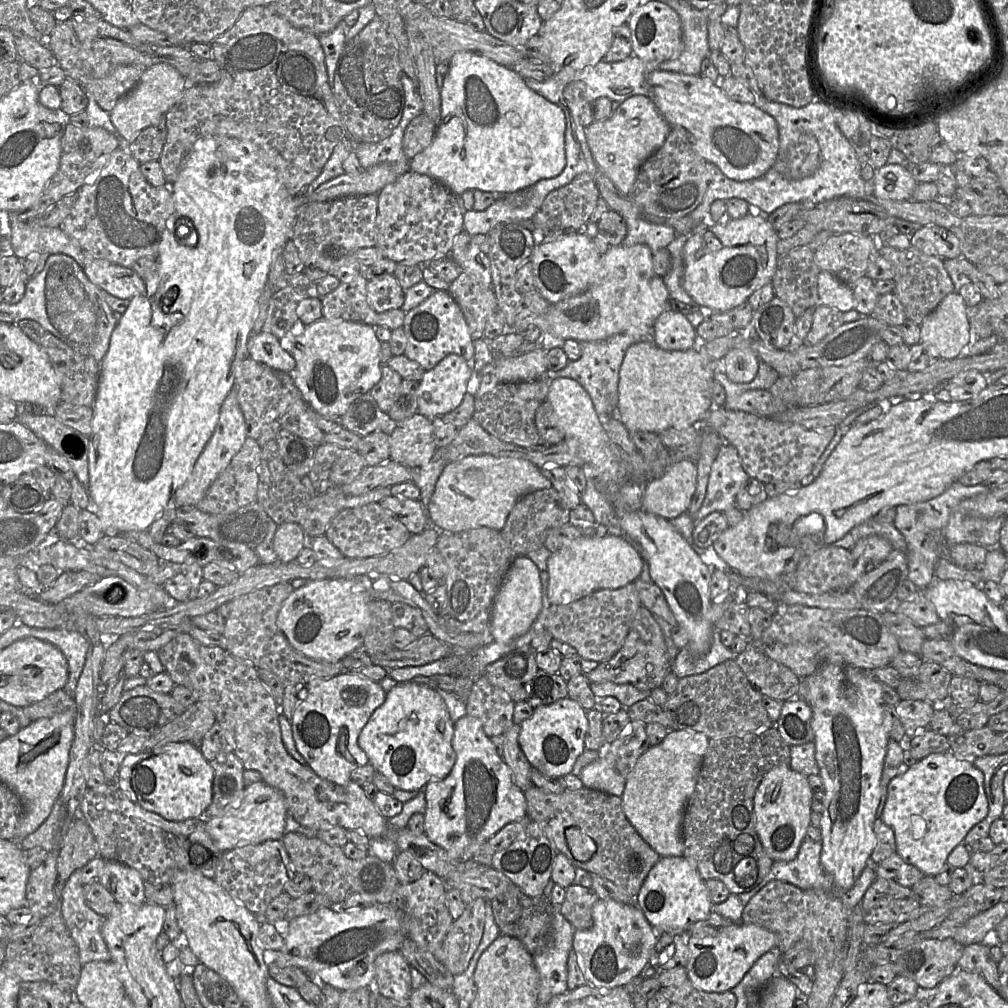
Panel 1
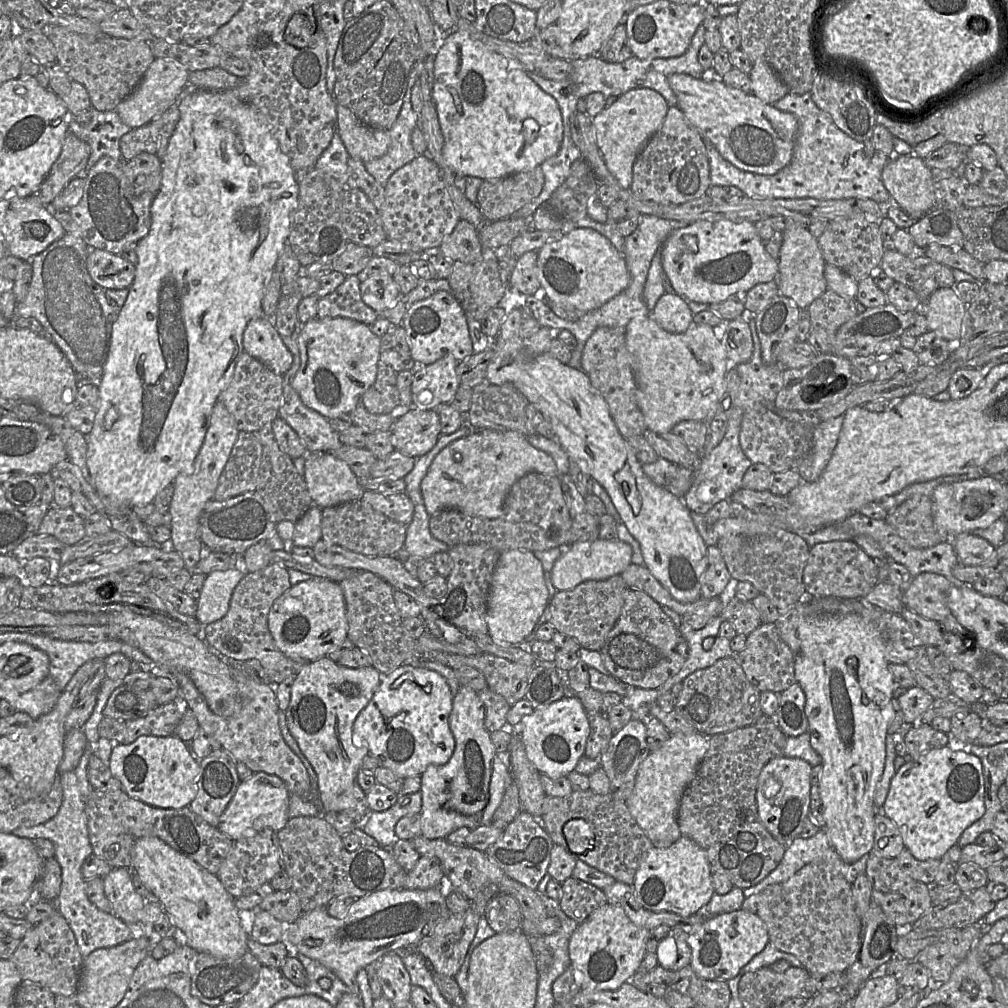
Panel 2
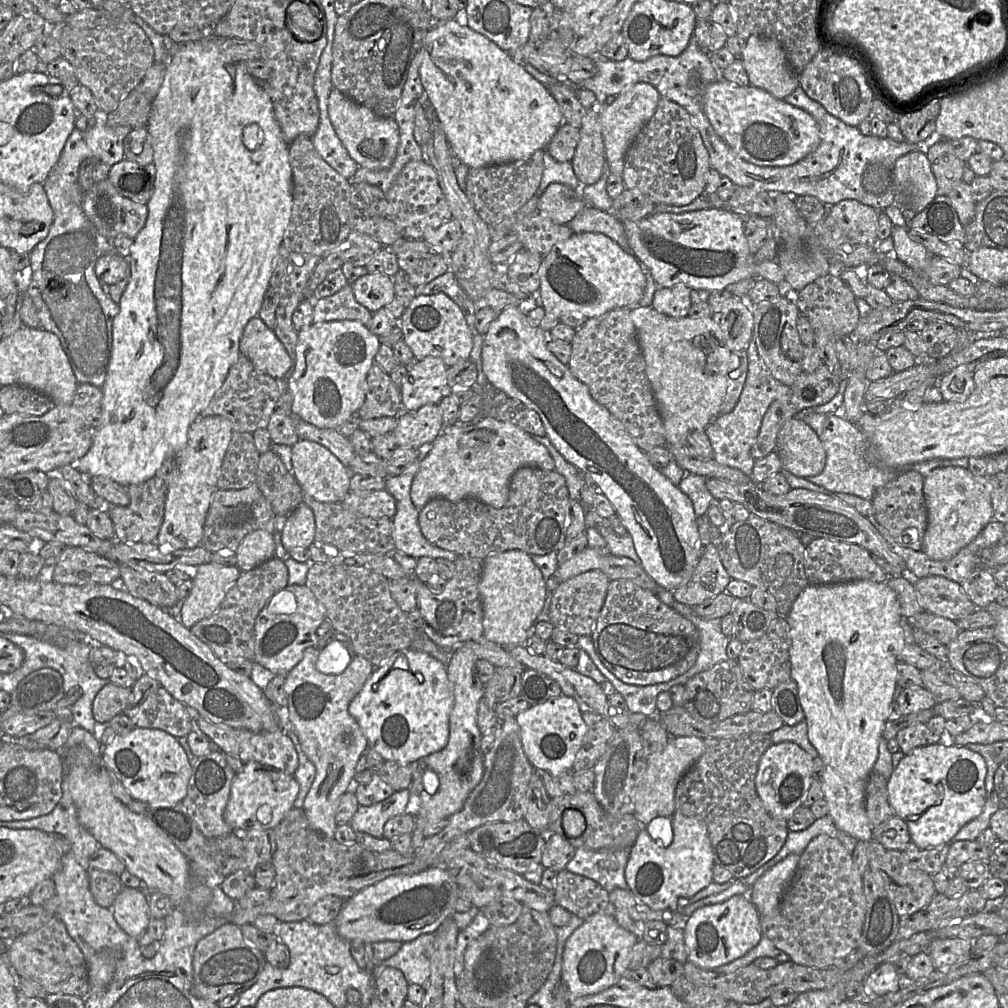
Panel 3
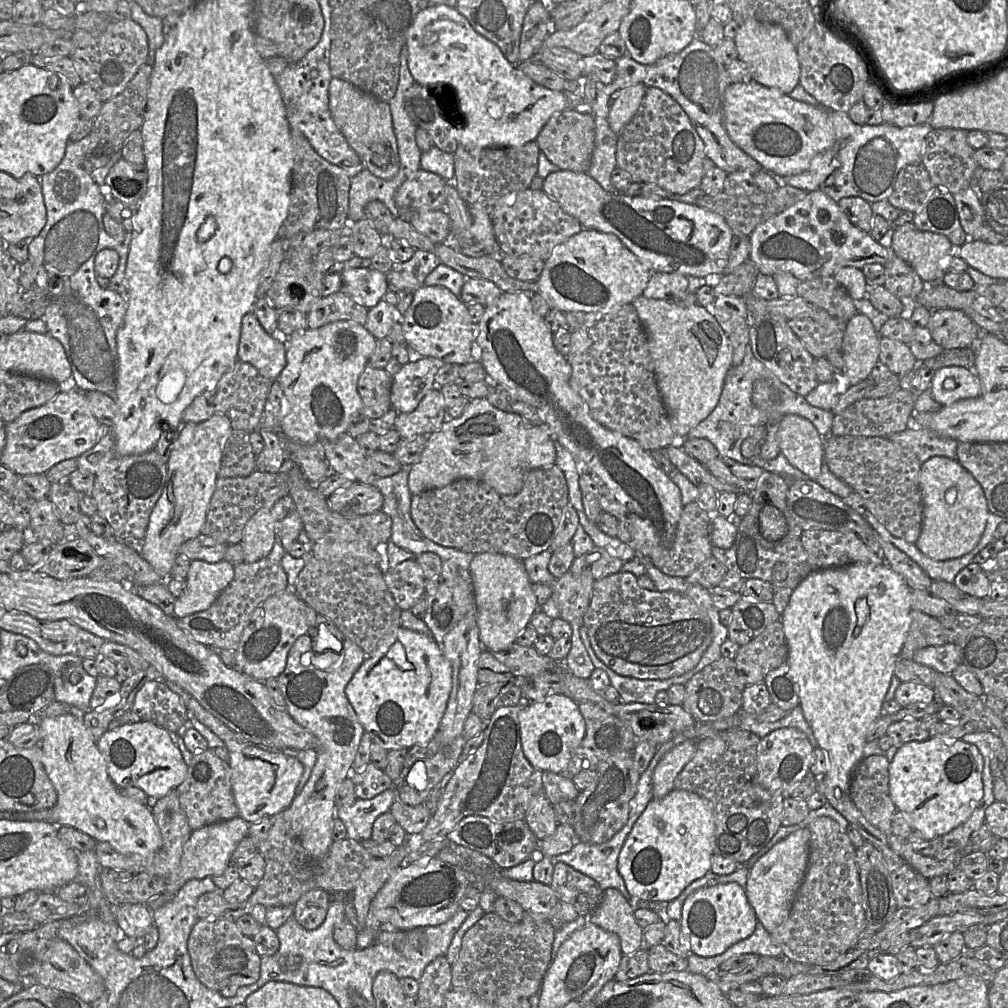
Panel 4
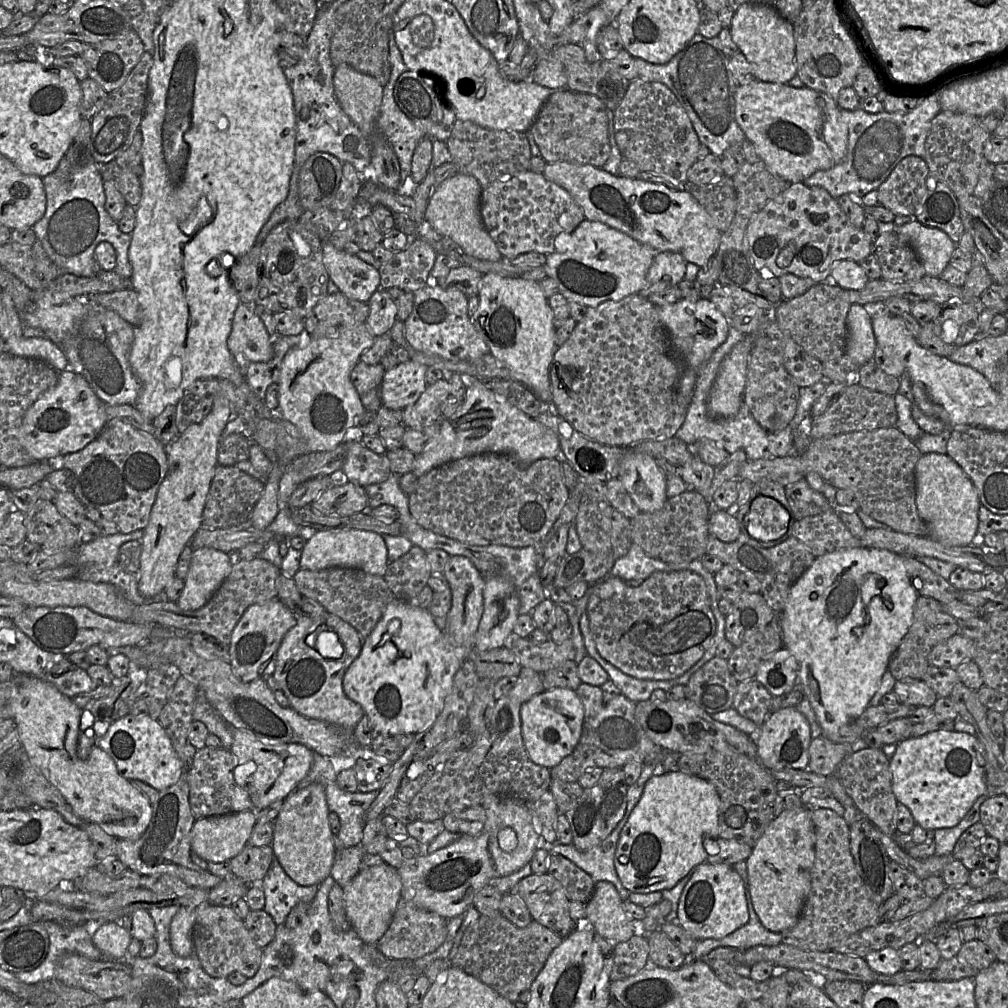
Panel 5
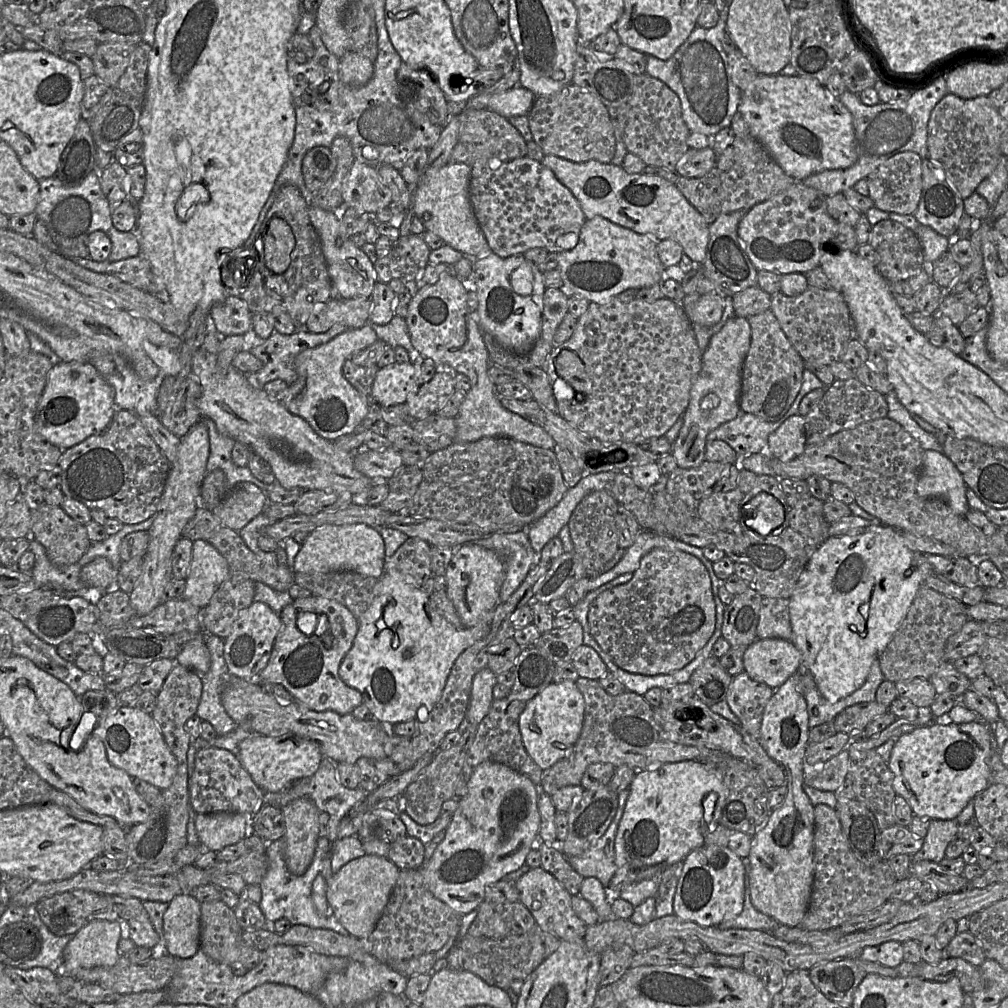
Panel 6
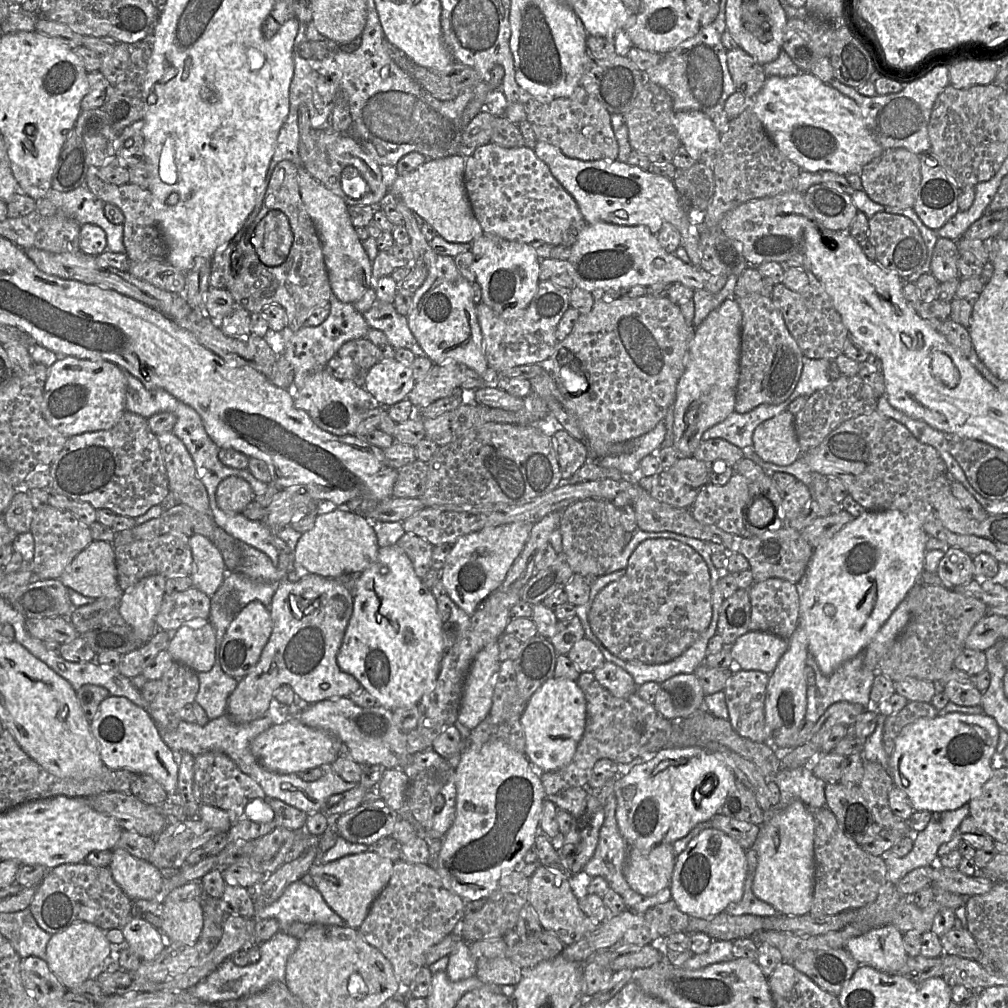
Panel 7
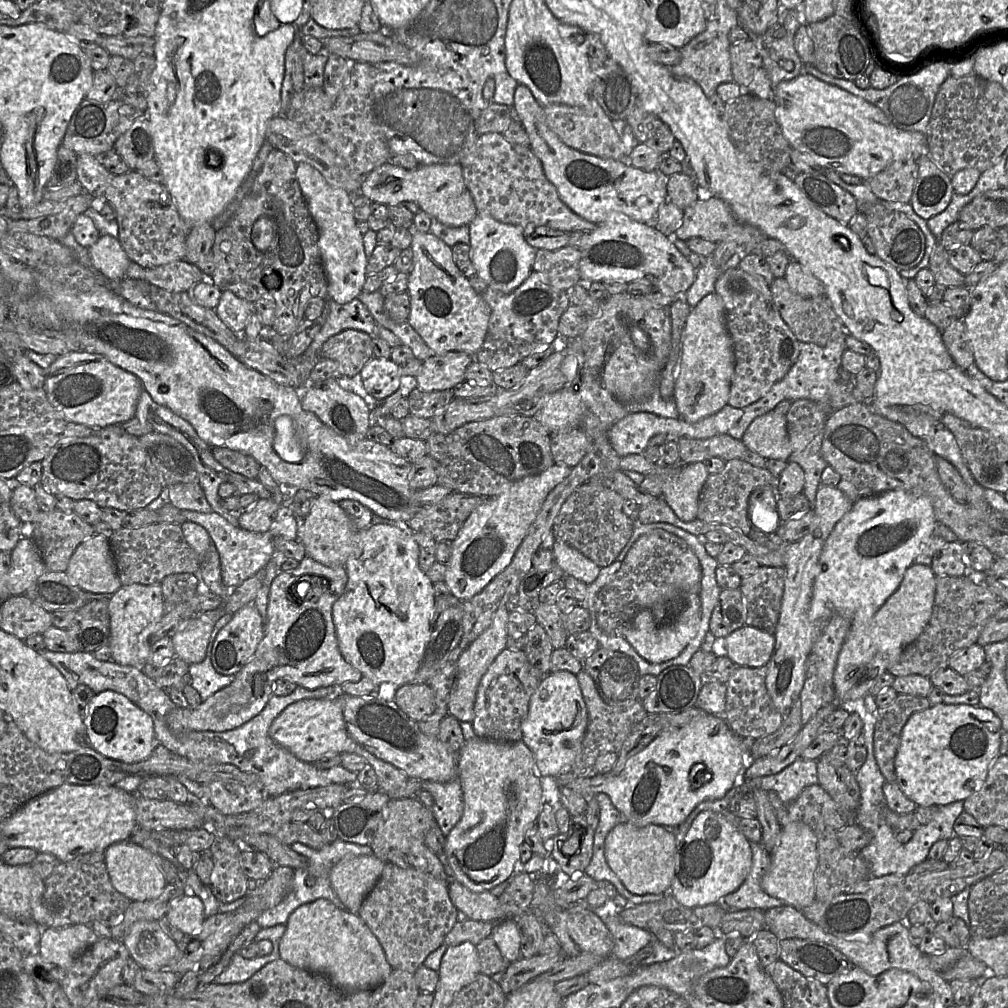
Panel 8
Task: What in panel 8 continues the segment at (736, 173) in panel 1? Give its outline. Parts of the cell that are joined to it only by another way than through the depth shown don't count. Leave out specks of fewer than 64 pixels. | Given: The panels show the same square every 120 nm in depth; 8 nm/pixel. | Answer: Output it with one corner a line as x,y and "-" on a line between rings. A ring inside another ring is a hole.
802,73
791,80
781,81
773,93
775,117
791,148
810,155
824,168
838,174
850,174
866,180
897,161
918,160
928,154
927,135
896,128
875,105
837,86
823,82
811,74

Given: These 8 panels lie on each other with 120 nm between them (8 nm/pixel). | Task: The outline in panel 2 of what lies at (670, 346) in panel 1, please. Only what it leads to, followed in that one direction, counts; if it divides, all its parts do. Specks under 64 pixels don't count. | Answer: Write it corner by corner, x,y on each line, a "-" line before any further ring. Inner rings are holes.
673,291
665,292
652,311
652,318
665,331
684,333
693,322
693,313
687,301

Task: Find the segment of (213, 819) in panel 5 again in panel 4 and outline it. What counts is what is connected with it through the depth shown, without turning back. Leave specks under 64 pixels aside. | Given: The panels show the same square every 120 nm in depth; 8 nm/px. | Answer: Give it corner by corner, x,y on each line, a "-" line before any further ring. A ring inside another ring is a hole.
237,816
230,820
220,821
203,826
191,832
189,840
184,845
180,865
166,881
164,895
173,899
182,887
192,879
219,876
231,864
232,854
241,840
248,835
250,824

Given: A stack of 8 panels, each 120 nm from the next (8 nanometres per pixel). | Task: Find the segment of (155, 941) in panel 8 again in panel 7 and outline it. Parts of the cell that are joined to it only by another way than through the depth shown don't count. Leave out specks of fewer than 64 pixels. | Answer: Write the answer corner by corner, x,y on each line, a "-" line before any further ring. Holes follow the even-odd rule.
132,915
122,928
125,946
142,961
155,959
167,947
166,936
145,919

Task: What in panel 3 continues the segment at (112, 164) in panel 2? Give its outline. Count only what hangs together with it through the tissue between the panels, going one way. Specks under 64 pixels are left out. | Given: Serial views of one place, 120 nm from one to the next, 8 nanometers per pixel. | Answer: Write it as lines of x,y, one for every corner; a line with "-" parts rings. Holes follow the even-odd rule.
108,179
94,182
92,187
84,192
82,208
98,232
107,239
118,235
134,239
144,227
148,214
147,203
138,203
120,195

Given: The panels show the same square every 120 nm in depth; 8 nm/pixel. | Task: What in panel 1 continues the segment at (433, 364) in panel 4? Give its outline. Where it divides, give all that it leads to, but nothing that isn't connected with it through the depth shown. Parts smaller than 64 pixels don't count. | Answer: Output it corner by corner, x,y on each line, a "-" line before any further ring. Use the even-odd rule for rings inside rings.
449,354
434,368
426,370
418,382
418,412
428,418
445,415
462,402
465,393
469,392
473,369
466,359
457,354

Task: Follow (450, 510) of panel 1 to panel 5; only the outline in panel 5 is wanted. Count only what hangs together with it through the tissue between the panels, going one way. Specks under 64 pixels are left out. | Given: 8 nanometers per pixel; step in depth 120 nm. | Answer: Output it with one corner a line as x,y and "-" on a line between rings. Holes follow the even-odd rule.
465,374
460,376
467,388
463,403
452,417
440,420
438,436
426,451
416,456
412,472
417,478
452,460
484,452
510,454
524,465
542,458
560,458
559,440
551,429
487,388
482,380

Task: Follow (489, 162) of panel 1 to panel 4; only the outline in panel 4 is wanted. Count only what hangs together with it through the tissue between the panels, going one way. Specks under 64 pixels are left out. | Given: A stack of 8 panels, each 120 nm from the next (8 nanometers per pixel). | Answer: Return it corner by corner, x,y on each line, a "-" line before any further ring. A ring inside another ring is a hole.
431,4
430,6
428,6
426,9
420,11
412,26
410,27
409,31
408,31
408,36
407,36
407,42
406,42
406,47
408,50
408,67
409,70
412,74
412,76
415,79
415,82
425,86
425,87
429,87
429,85
431,84
436,84
438,86
438,95
440,94
440,91
443,92
444,94
442,96
437,96
434,99
438,102
438,104
440,105
442,111
443,107
440,103
439,98
443,97
444,100
448,103
448,105
450,106
450,109
455,112
456,114
454,116
451,116
451,122
455,127
458,127
459,129
454,129
454,136
456,137
456,140
458,141
459,144
467,146
467,147
519,147
522,146
524,144
526,144
527,142
530,141
536,141
537,136
539,135
539,133
541,132
542,128
545,126
545,124
549,121
549,119
556,113
567,110
567,109
573,109
570,100
568,99
568,97
566,96
566,94
563,91
555,91
555,90
551,90
548,88
545,88
544,86
541,86
537,83
535,83
534,81
532,81
529,77
527,77
523,72
521,72
518,68
517,68
517,64
511,64
503,55
503,53
501,52
501,50
499,49
499,47
494,44
493,42
489,41
488,39
486,39
485,37
483,37
482,35
478,34
470,25
469,21
461,14
457,11
456,8
453,7
449,7
446,5
433,5
-
459,117
460,123
453,123
453,119

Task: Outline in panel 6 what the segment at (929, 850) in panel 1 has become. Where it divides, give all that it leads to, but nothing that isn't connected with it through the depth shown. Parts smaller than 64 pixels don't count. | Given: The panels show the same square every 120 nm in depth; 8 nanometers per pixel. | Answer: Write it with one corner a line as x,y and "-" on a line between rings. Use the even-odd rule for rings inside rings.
972,721
947,725
934,722
904,734
896,740
888,763
893,774
895,793
909,803
916,816
931,820
954,819
969,801
990,785
989,758
992,748
992,725
988,722

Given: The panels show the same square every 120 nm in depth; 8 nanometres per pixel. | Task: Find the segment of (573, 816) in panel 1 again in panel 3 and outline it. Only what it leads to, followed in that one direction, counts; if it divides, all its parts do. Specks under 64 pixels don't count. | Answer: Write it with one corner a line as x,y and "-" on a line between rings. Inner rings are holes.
577,791
574,795
564,795
550,798
549,802
549,829
551,833
557,833
564,837
576,849
579,847
591,850
608,849
630,849
634,845
642,825
634,814
627,813
621,816
613,816
607,812
597,801
592,791
-
566,809
580,811
586,820
586,829
578,837
568,836
562,826
562,816

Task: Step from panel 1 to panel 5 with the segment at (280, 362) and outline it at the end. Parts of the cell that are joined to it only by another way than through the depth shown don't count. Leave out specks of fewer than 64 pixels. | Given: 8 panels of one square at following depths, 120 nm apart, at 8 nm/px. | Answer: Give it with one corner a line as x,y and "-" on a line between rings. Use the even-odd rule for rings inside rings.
252,305
237,306
227,346
235,362
268,362
274,356
272,337
267,333

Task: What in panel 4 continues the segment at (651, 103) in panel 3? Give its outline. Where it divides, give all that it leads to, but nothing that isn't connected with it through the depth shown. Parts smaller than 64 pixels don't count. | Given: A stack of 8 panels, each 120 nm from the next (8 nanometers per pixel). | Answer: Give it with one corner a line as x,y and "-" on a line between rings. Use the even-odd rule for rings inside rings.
635,84
611,95
613,104
610,106
608,121
612,131
618,135
637,113
646,92
646,86

